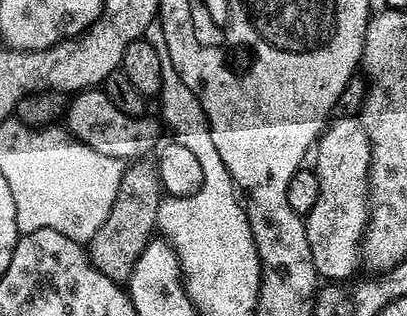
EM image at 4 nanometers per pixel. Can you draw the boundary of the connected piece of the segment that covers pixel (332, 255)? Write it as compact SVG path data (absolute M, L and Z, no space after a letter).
M337 117L321 133L320 139L315 144L317 164L315 170L319 177L319 201L315 209L304 216L307 241L311 245L311 253L315 261L318 276L325 281L352 280L360 267L363 267L363 244L365 231L369 225L370 190L369 167L373 164L373 145L367 135L367 129L357 117Z

